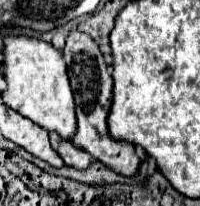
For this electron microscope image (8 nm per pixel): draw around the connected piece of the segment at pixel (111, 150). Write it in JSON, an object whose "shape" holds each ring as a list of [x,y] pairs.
{"shape":[[[72,30],[66,38],[64,58],[68,64],[70,86],[72,86],[74,100],[76,100],[78,128],[76,128],[76,136],[72,136],[74,146],[84,148],[86,152],[92,154],[94,160],[100,160],[108,168],[122,172],[126,176],[132,176],[140,164],[140,158],[136,156],[134,146],[130,146],[128,142],[112,138],[108,132],[108,120],[106,118],[108,118],[108,112],[112,108],[112,76],[104,64],[100,48],[96,46],[96,42],[88,34]]]}

